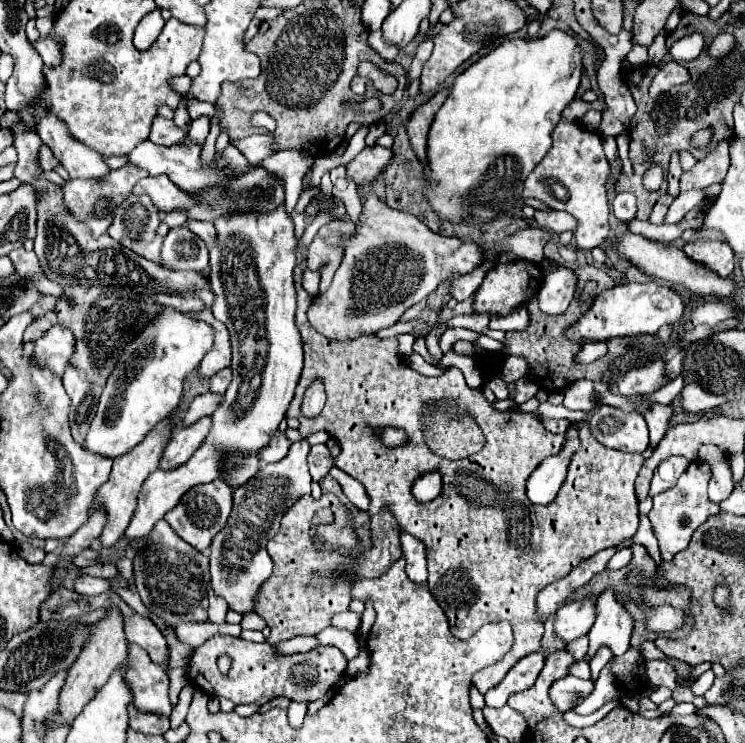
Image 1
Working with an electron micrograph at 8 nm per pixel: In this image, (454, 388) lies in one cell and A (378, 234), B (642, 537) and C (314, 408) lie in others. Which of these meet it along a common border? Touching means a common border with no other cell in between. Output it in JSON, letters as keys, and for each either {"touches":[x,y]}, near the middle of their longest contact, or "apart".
{"A":{"touches":[325,335]},"B":{"touches":[638,525]},"C":{"touches":[303,397]}}

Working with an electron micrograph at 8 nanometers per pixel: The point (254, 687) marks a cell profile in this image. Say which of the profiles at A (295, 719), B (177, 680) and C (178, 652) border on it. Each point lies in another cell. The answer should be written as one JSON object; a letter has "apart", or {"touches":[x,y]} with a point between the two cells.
{"A":{"touches":[299,701]},"B":{"touches":[187,674]},"C":{"touches":[190,657]}}

